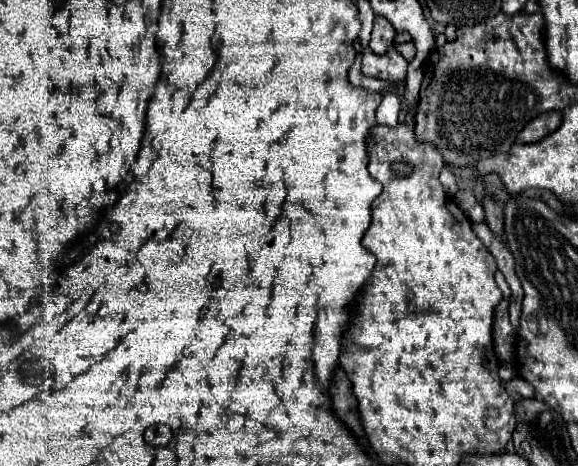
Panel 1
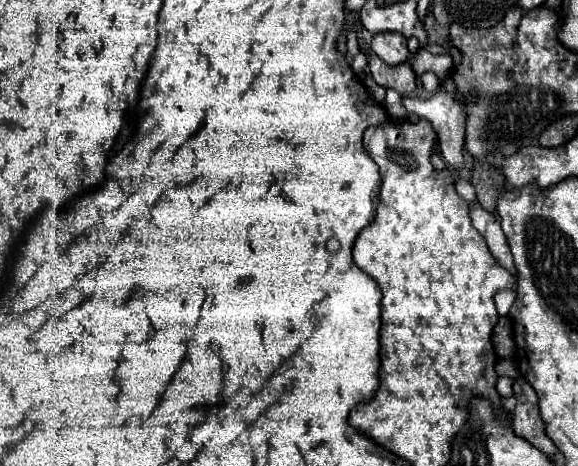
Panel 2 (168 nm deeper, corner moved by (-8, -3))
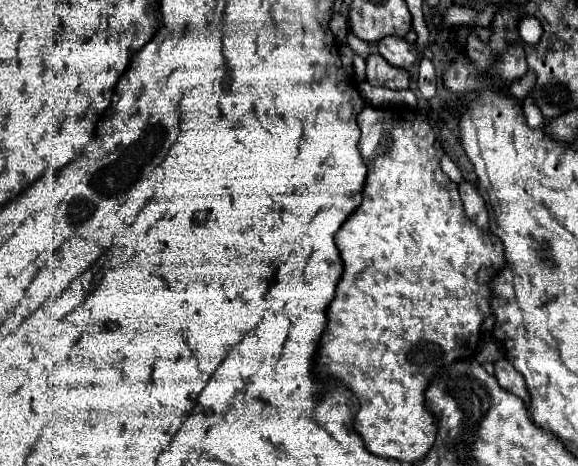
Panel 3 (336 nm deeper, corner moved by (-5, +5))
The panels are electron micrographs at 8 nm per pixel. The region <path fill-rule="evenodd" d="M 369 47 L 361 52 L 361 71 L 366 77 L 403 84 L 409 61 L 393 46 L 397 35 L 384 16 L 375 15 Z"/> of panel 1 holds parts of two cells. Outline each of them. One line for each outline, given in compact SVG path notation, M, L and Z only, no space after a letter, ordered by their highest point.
M375 15L373 29L369 42L370 51L374 54L386 53L390 46L393 46L394 38L397 35L390 22L384 16Z
M390 46L386 53L374 54L370 47L361 52L361 71L366 77L390 80L403 84L407 76L409 61L396 51L395 46Z

